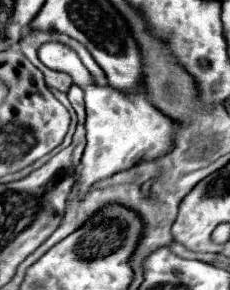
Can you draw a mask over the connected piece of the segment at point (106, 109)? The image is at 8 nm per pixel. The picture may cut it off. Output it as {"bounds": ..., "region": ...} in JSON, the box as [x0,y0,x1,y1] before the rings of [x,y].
{"bounds":[38,42,182,200],"region":[[[48,42],[38,50],[38,56],[42,64],[46,64],[52,70],[66,72],[72,76],[72,80],[84,90],[86,100],[86,150],[80,160],[80,170],[76,172],[76,184],[74,184],[74,196],[82,200],[96,182],[128,170],[140,162],[156,160],[164,154],[168,154],[174,148],[176,134],[182,130],[182,122],[172,120],[162,110],[152,106],[148,100],[148,88],[142,82],[134,92],[120,92],[118,88],[100,86],[92,78],[92,74],[86,70],[86,66],[80,62],[76,52],[72,48],[66,48],[58,42]]]}

